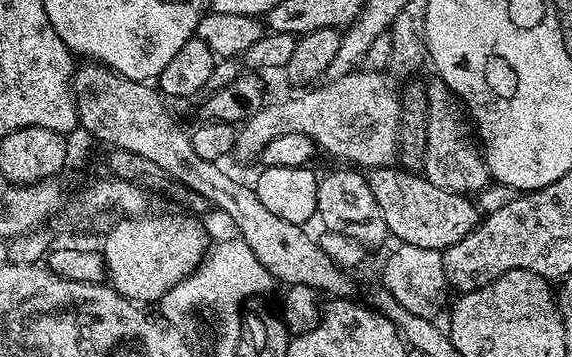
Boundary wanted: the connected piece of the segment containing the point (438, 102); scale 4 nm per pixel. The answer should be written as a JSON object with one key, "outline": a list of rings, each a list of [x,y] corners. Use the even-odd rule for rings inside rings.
{"outline":[[[433,79],[433,82],[425,85],[425,94],[429,106],[427,107],[427,155],[423,176],[431,183],[435,183],[435,187],[443,187],[443,191],[466,195],[480,193],[490,184],[491,178],[466,110],[457,96],[439,79]]]}

